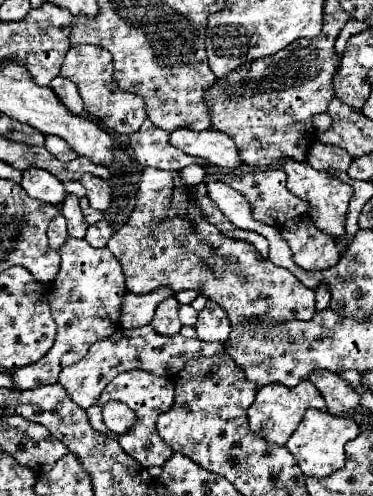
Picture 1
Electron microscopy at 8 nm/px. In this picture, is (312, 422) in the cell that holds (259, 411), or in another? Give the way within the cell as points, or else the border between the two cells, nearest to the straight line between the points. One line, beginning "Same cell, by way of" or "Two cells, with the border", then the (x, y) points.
Two cells, with the border (285, 445), (290, 436), (298, 429), (306, 410), (315, 408), (322, 412), (327, 411)

